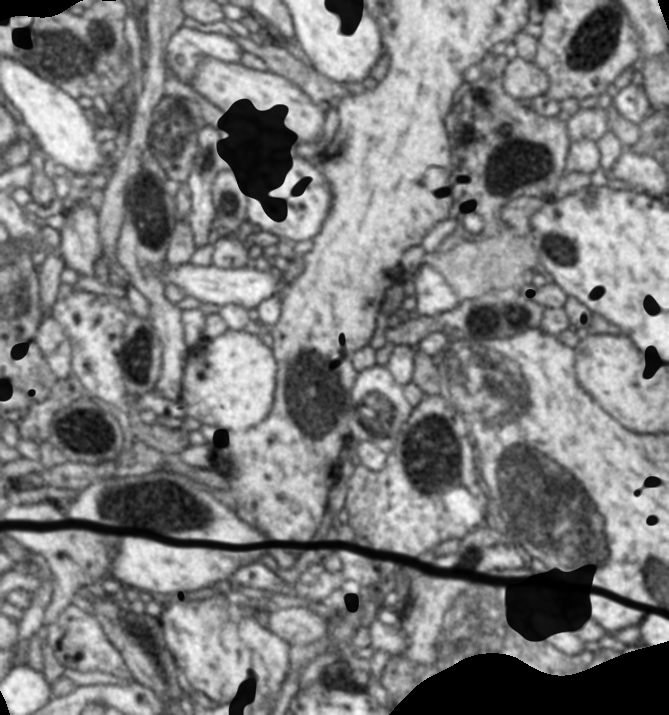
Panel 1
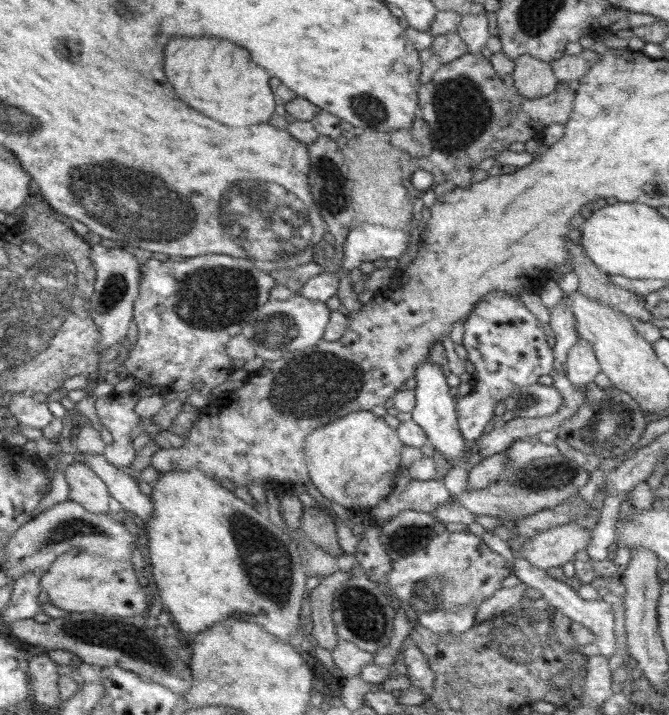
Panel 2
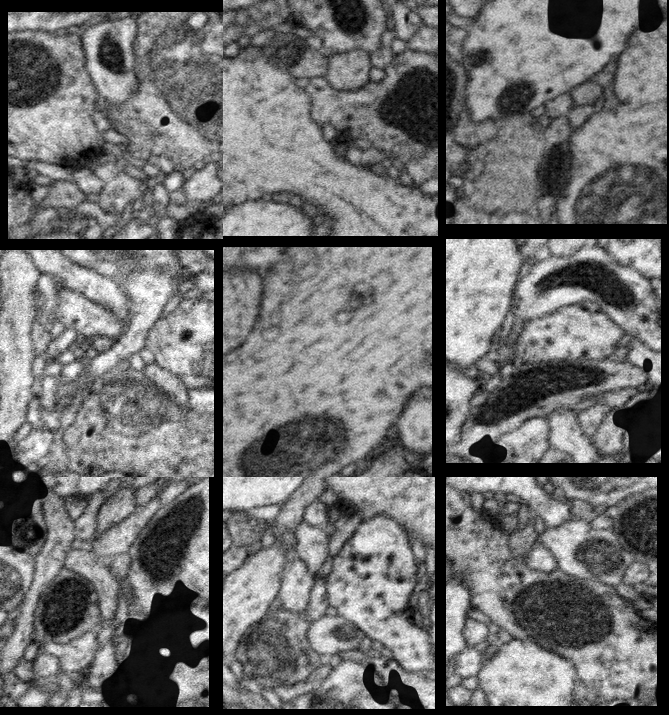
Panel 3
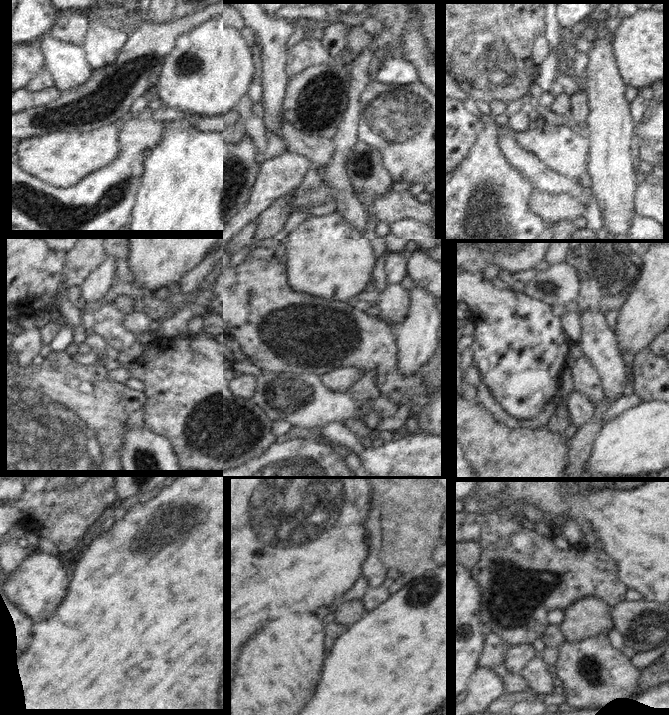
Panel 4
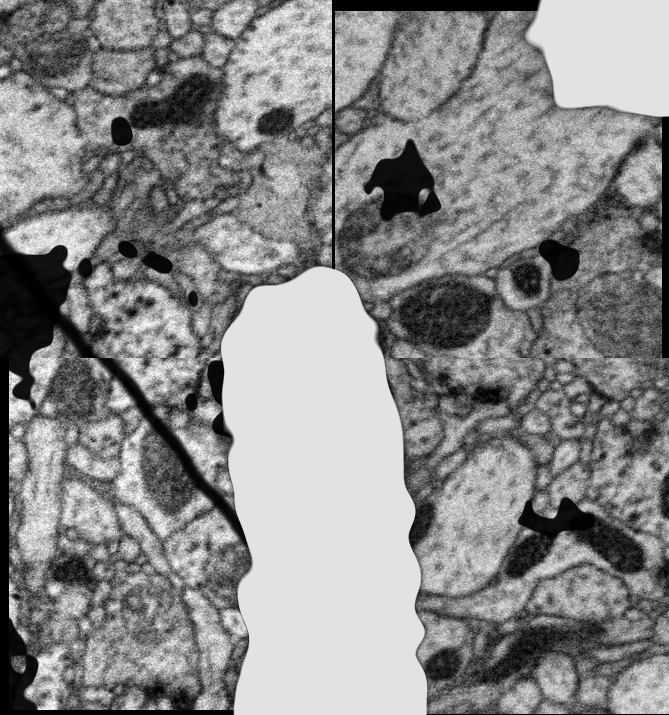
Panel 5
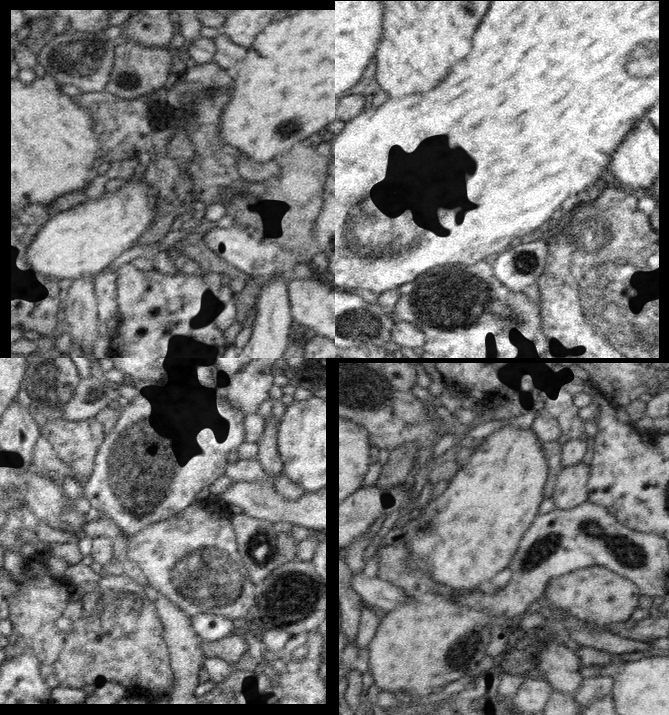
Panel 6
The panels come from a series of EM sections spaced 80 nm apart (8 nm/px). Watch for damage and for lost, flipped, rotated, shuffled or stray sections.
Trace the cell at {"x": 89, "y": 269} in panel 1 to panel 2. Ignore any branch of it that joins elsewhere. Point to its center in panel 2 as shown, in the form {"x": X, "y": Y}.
{"x": 559, "y": 544}

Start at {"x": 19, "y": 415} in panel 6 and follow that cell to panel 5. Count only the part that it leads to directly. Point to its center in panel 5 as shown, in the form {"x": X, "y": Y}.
{"x": 37, "y": 538}

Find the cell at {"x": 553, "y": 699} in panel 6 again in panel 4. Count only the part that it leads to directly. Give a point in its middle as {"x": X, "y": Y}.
{"x": 71, "y": 28}

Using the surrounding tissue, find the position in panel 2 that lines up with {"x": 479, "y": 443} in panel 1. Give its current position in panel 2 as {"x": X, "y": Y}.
{"x": 212, "y": 247}

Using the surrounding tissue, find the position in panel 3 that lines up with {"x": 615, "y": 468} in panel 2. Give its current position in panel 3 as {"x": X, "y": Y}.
{"x": 264, "y": 700}

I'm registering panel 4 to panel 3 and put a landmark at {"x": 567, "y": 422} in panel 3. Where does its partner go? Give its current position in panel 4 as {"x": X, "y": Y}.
{"x": 63, "y": 68}

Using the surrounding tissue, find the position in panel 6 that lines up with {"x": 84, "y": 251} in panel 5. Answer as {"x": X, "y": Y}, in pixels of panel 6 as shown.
{"x": 110, "y": 250}

